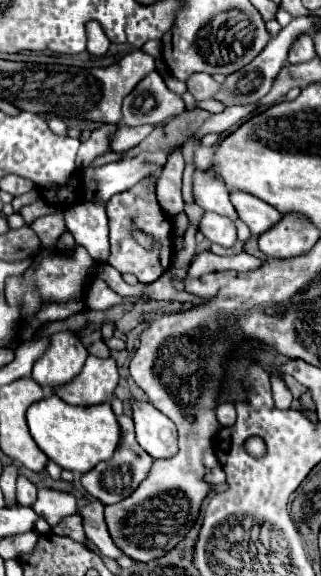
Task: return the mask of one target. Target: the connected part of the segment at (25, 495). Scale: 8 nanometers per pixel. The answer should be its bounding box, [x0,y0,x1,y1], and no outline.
[16,475,36,505]

